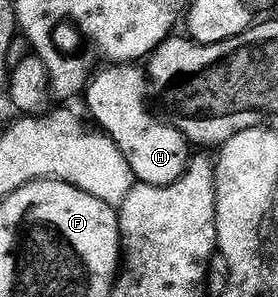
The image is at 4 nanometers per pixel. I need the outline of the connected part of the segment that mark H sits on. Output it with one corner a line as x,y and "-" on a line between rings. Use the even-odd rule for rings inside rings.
107,64
104,67
90,75
85,87
87,110
95,117
94,125
115,142
138,181
154,186
168,186
170,182
178,181
187,171
189,143
182,131
147,111
147,102
143,99
147,92
149,94
147,74
140,67
138,70
135,64

